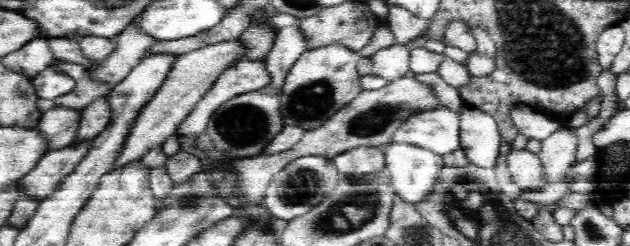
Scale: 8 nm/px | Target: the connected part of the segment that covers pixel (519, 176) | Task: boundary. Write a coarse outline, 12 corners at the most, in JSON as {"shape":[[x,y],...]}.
{"shape":[[511,148],[506,161],[520,189],[547,185],[538,154]]}

